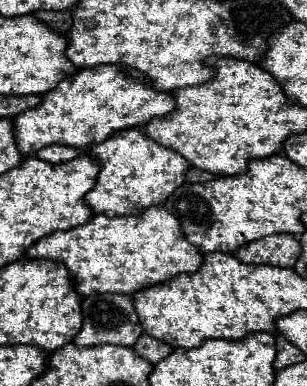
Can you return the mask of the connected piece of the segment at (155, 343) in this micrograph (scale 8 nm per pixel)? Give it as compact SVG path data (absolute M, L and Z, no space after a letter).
M142 334L140 340L136 342L134 350L136 350L136 354L140 354L144 360L156 364L156 362L160 362L162 358L166 358L166 356L172 352L172 346L168 346L166 342L160 342L160 340L156 340L156 338L148 336L148 334Z

